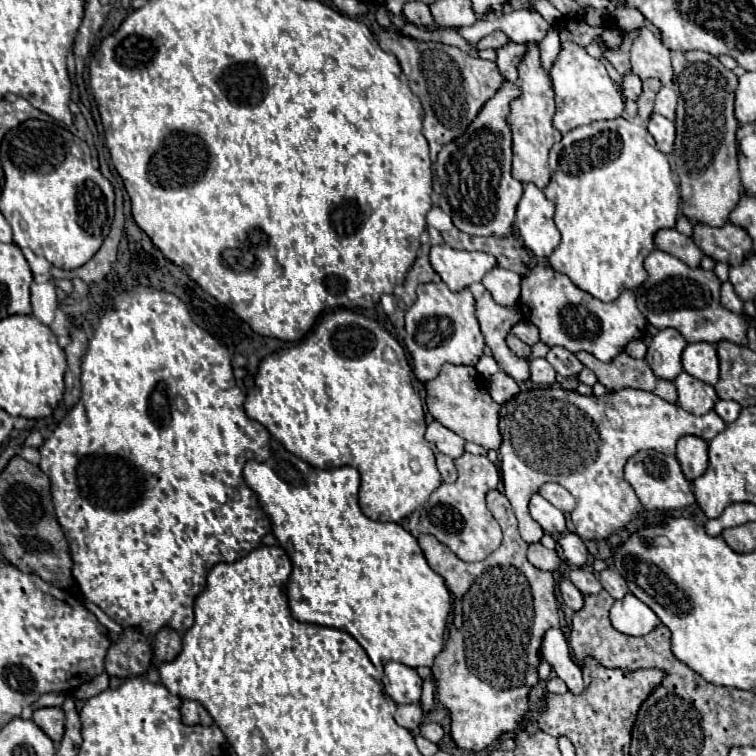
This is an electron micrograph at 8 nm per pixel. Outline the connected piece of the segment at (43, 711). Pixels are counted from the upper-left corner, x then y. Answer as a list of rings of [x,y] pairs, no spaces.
[[[54,706],[54,708],[38,708],[38,710],[34,710],[32,720],[34,720],[34,722],[52,738],[52,742],[54,742],[56,748],[58,748],[58,744],[60,744],[60,740],[62,740],[62,736],[64,736],[64,722],[66,722],[64,710],[58,708],[58,706]]]

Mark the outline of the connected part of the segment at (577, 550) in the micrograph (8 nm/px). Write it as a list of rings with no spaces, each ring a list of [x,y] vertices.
[[[566,532],[566,534],[560,536],[558,544],[560,544],[560,552],[562,552],[562,556],[564,556],[570,564],[582,566],[582,564],[586,562],[588,552],[586,552],[586,546],[584,546],[584,542],[580,540],[578,534],[574,534],[574,532]]]

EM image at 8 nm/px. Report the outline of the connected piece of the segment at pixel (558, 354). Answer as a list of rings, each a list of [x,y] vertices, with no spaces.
[[[552,346],[552,348],[548,350],[548,354],[546,354],[546,360],[548,360],[548,362],[554,366],[554,370],[556,370],[558,374],[562,374],[564,378],[568,378],[568,376],[578,376],[580,370],[584,368],[582,362],[578,362],[576,354],[572,354],[570,350],[566,350],[566,348],[562,348],[562,346]]]

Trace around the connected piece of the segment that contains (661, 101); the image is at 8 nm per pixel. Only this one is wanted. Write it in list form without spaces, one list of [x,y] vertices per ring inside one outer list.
[[[662,86],[658,96],[656,96],[656,102],[654,102],[654,112],[674,120],[676,118],[676,100],[678,100],[676,92],[668,86]]]

